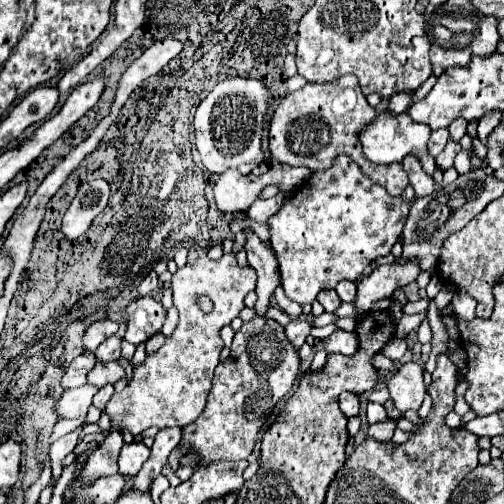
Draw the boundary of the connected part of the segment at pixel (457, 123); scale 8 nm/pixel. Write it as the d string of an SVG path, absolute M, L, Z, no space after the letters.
M455 119L449 125L449 133L451 133L453 141L461 141L461 137L467 133L467 121L465 119Z

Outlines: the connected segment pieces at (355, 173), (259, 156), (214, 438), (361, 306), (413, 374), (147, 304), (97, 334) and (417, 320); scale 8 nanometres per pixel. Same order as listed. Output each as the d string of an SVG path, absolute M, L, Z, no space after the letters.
M347 155L335 159L333 167L329 167L327 171L313 173L311 179L303 187L299 187L285 201L285 205L269 219L271 245L279 261L281 287L285 295L295 303L305 305L313 303L319 291L335 289L335 285L343 279L355 281L371 261L391 253L391 247L401 237L413 201L415 197L411 201L405 201L403 197L389 195L383 187L367 179L361 167Z
M229 77L213 87L195 111L195 145L209 173L221 175L235 167L241 173L251 173L263 161L263 129L265 115L271 103L271 93L263 81L249 77Z
M255 317L245 323L233 337L229 359L215 369L211 395L207 397L203 415L183 429L183 441L191 445L189 453L199 453L201 465L247 459L273 407L291 391L297 373L297 349L289 343L277 321Z
M409 259L407 263L393 263L393 265L377 267L357 285L357 297L353 301L357 313L369 311L375 301L391 297L397 287L405 287L407 283L415 281L419 271L421 269L419 269L417 259Z
M405 363L397 375L387 381L391 401L397 411L405 413L409 409L417 411L425 397L423 367L419 363Z
M139 297L127 307L127 333L125 341L133 345L145 343L151 335L159 333L167 317L167 309L157 297Z
M101 319L101 321L95 321L87 331L85 331L85 337L83 337L83 345L87 351L95 351L107 337L115 335L119 329L119 323L111 321L111 319Z
M421 311L421 313L417 313L417 315L403 315L403 317L397 321L397 331L395 331L395 335L401 335L401 337L409 335L415 327L421 325L421 321L423 321L425 317L427 317L427 311Z

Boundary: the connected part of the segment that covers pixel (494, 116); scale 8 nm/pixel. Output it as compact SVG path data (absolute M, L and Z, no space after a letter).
M493 111L493 113L487 113L481 121L479 121L479 127L477 127L477 133L479 133L479 139L483 145L487 145L487 135L493 131L493 127L499 123L501 119L501 113L499 111Z

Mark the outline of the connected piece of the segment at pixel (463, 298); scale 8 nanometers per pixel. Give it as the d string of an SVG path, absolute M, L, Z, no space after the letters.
M457 291L453 295L453 309L459 317L471 321L476 317L477 302L471 299L471 295L463 295L463 291Z

